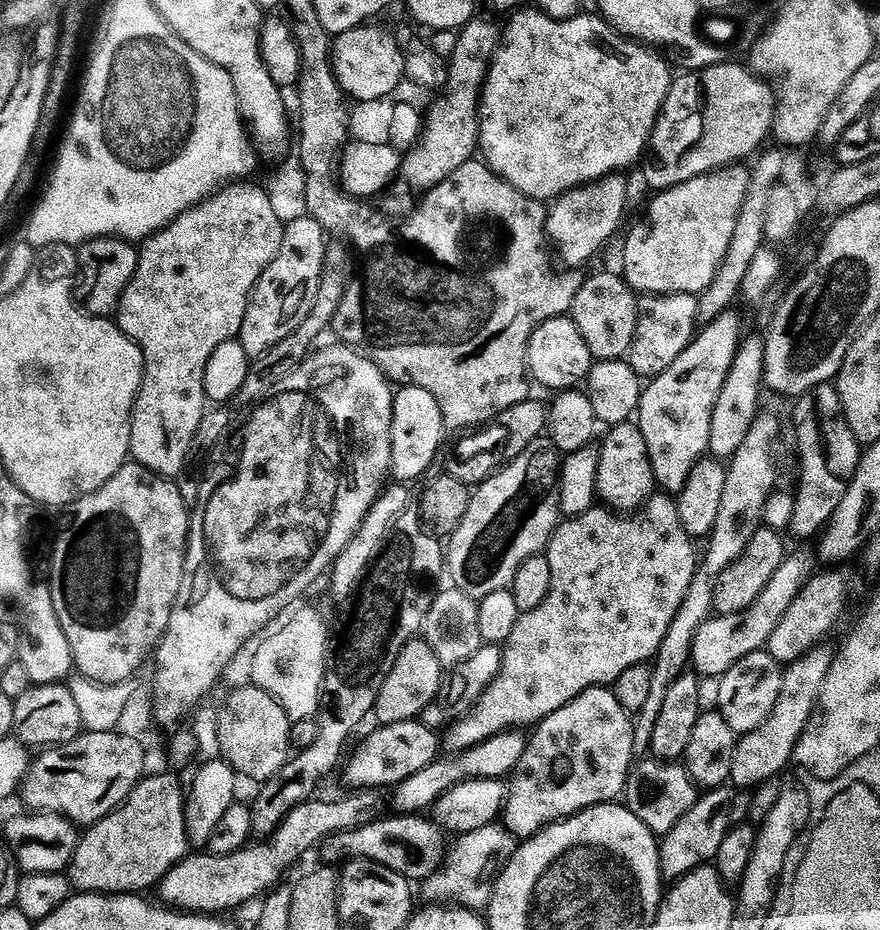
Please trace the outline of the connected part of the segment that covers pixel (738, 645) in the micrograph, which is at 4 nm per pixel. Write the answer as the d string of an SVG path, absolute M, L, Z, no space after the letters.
M786 558L778 566L774 578L762 590L762 594L744 612L735 612L729 616L719 614L708 619L697 632L692 642L691 667L695 675L700 678L713 676L719 678L727 674L730 669L742 662L750 654L767 649L774 630L778 630L778 622L786 618L786 610L790 610L800 599L800 593L809 579L808 564L804 560Z

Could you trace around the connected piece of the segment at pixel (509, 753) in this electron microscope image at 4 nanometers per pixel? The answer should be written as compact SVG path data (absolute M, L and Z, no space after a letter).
M509 730L500 732L497 736L492 736L491 739L478 746L474 746L464 753L449 757L448 759L450 760L444 760L445 758L437 759L436 763L418 770L418 774L410 774L410 778L406 778L401 784L395 785L394 791L391 793L391 795L393 794L391 811L397 816L424 814L427 813L427 808L429 811L435 805L436 801L442 798L444 792L449 792L451 788L458 786L462 782L466 782L467 780L498 780L511 777L522 758L525 747L525 733L520 730Z

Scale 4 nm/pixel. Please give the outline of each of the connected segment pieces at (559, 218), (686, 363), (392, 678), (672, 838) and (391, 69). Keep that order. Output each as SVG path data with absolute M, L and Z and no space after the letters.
M624 174L603 176L598 181L599 187L604 187L604 192L588 192L587 187L571 188L564 195L556 197L551 205L546 236L549 241L556 243L560 256L565 260L565 265L576 268L592 260L612 239L616 231L624 222L624 212L629 211L627 202L627 186L629 177Z
M728 309L706 324L674 365L653 377L641 393L638 423L650 454L652 475L665 493L679 495L694 465L711 447L713 408L744 337L742 318L736 311Z
M427 639L412 640L405 643L396 655L394 666L382 682L382 690L376 699L374 720L377 725L397 724L407 720L415 720L432 703L437 703L440 690L446 680L446 668L441 664L438 654L428 644Z
M708 790L697 799L696 805L674 826L674 830L662 837L660 845L660 875L665 881L675 882L690 874L695 868L715 861L722 846L722 838L728 832L728 796L724 790Z
M361 26L346 34L335 37L332 41L332 69L336 81L345 97L359 102L363 100L386 99L405 79L406 65L404 55L396 44L393 35L373 26Z

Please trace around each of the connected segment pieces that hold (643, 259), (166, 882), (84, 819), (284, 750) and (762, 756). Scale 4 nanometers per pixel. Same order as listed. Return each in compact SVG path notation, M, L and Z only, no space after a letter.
M729 166L665 187L665 192L653 195L646 208L652 228L630 237L624 248L622 275L633 292L650 296L696 296L705 292L714 282L726 250L730 250L734 226L750 185L752 173L747 167Z
M356 790L345 800L320 800L313 798L306 804L300 804L285 818L284 823L267 842L260 842L257 848L245 846L237 851L227 854L189 854L179 860L169 870L158 885L158 893L169 909L179 910L185 914L228 914L231 908L240 908L247 900L255 896L263 897L269 890L275 889L281 883L280 875L295 862L299 856L304 855L312 848L315 849L329 836L336 832L349 832L352 828L361 828L377 815L376 807L380 804L381 793L376 790Z
M117 730L106 733L85 731L69 744L41 751L31 761L22 785L22 796L29 809L64 816L77 826L100 823L127 800L145 775L144 747Z
M255 686L232 688L217 718L219 755L237 777L267 782L280 775L290 759L293 721L269 692Z
M824 647L811 648L807 654L784 668L782 690L770 718L766 718L758 730L747 732L737 739L730 779L733 785L736 783L740 788L755 790L767 780L777 779L791 765L800 735L807 730L810 718L816 711L820 691L832 665L833 649Z

